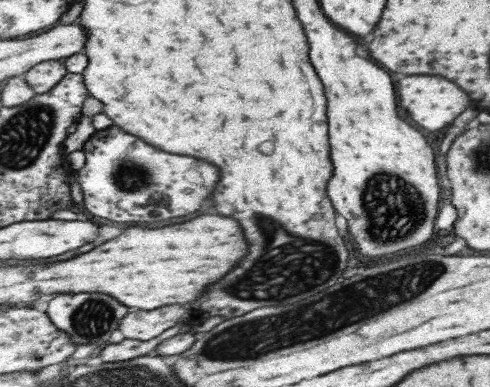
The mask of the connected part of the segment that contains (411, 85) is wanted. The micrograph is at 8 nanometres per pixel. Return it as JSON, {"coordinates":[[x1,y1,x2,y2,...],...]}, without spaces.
{"coordinates":[[405,76,397,82,395,92,397,92,401,112,405,112,409,120,413,120,415,124,423,126,429,132,435,132,447,126,469,104,469,98,465,96,465,92,461,92,453,82,443,80,441,76]]}

